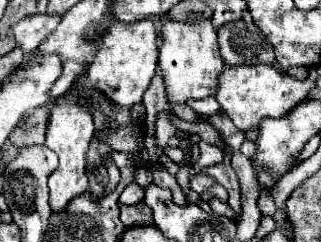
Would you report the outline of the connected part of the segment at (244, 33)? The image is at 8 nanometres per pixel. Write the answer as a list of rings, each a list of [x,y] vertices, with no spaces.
[[[242,19],[218,29],[218,45],[226,65],[274,63],[274,51],[264,33],[254,23],[246,23]]]

